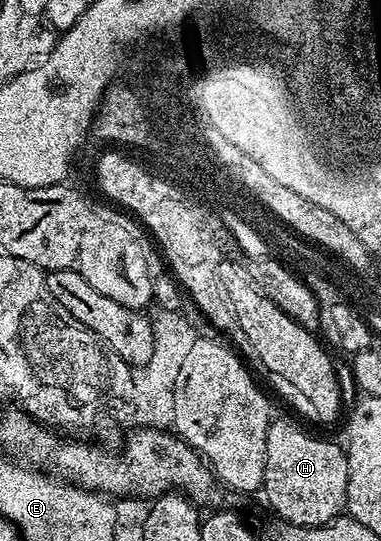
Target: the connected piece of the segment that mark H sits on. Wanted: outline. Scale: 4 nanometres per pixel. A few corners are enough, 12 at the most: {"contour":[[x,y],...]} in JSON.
{"contour":[[272,420],[262,496],[288,525],[347,508],[344,446]]}

